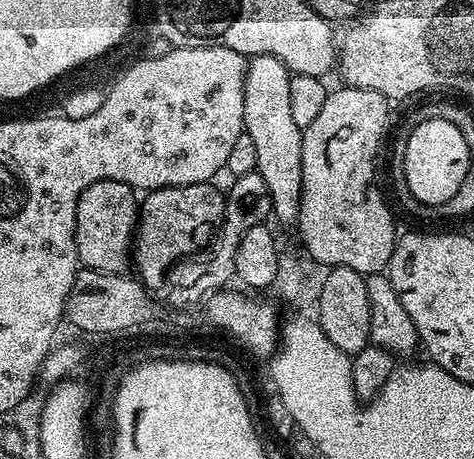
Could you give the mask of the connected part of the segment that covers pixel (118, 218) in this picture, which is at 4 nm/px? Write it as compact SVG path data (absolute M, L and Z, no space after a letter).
M99 181L78 199L76 208L76 256L85 269L123 274L130 265L130 250L138 224L138 193L121 181Z

